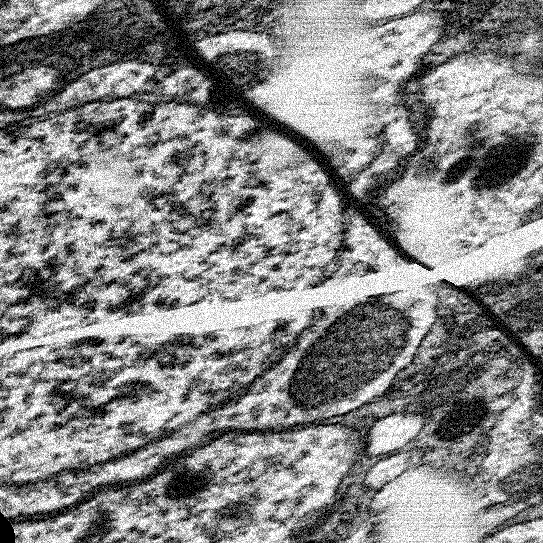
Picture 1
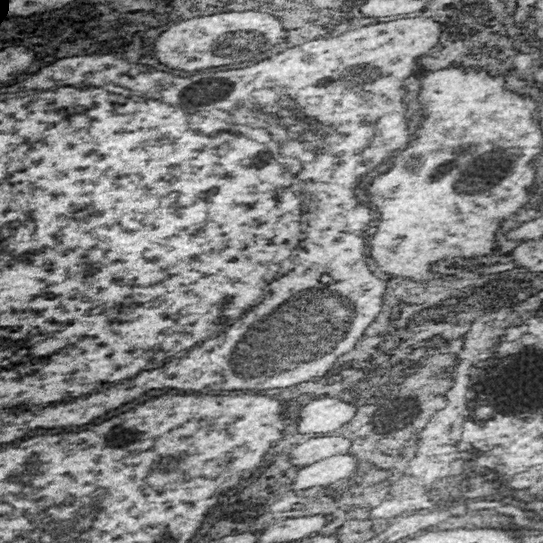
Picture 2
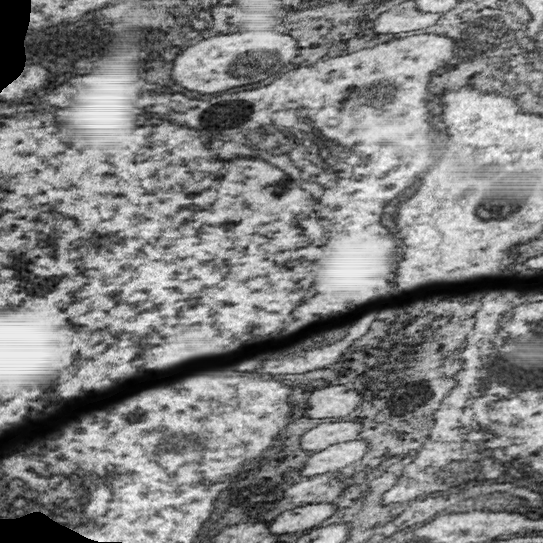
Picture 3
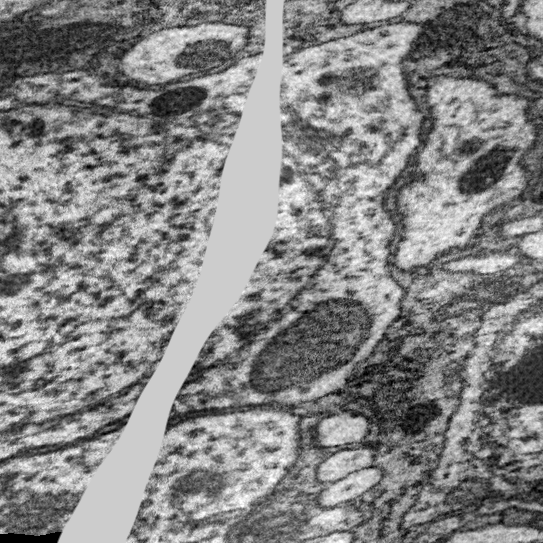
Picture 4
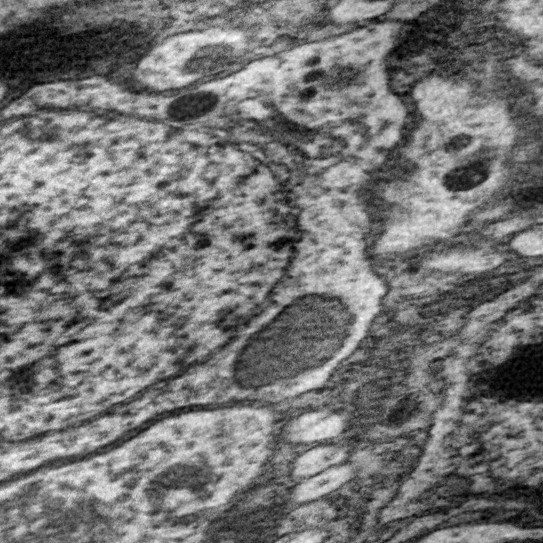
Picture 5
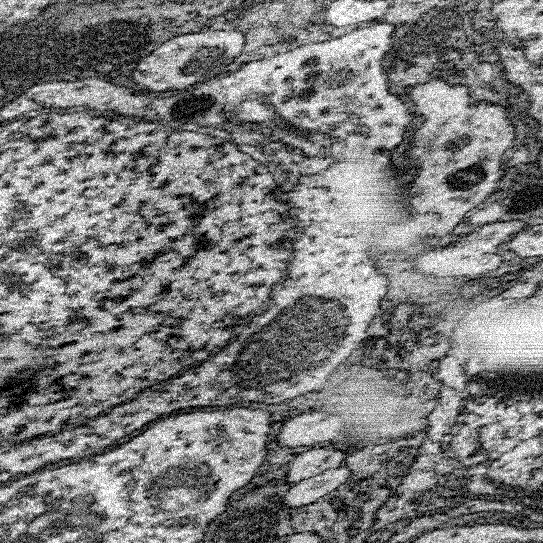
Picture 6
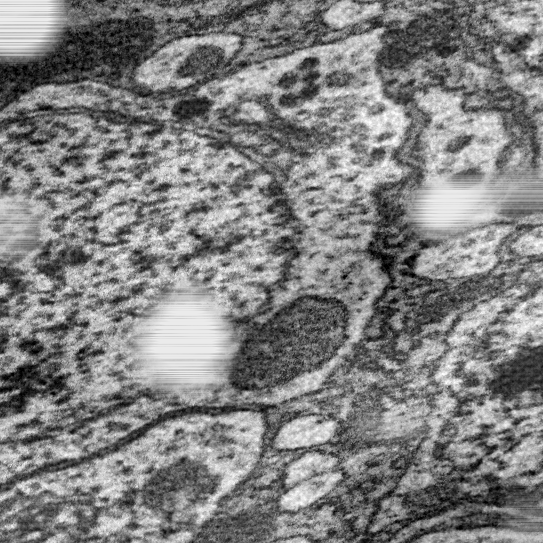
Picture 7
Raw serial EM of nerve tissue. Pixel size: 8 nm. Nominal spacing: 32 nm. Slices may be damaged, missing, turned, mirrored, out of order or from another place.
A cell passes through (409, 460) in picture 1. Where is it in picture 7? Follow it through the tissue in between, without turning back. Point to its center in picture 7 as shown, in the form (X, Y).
(309, 465)

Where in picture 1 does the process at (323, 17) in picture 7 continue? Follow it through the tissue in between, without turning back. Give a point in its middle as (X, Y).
(392, 2)

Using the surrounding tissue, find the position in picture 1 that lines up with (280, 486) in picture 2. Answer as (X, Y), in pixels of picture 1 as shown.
(353, 518)

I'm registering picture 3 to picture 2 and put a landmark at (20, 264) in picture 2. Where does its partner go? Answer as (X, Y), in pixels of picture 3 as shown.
(44, 291)

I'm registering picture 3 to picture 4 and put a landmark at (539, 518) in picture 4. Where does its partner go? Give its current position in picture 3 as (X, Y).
(522, 507)

